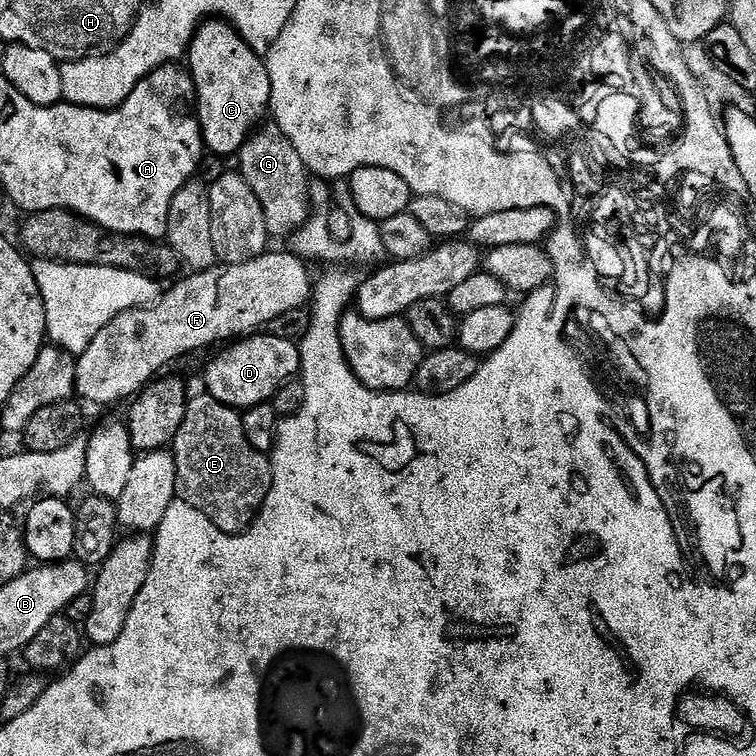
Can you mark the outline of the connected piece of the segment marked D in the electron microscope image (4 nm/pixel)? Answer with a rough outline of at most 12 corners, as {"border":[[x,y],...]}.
{"border":[[245,336],[204,372],[207,395],[243,410],[301,375],[297,341]]}

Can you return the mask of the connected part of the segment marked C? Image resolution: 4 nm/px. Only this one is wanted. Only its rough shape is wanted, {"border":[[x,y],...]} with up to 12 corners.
{"border":[[209,18],[188,45],[205,149],[235,157],[269,115],[261,53]]}

